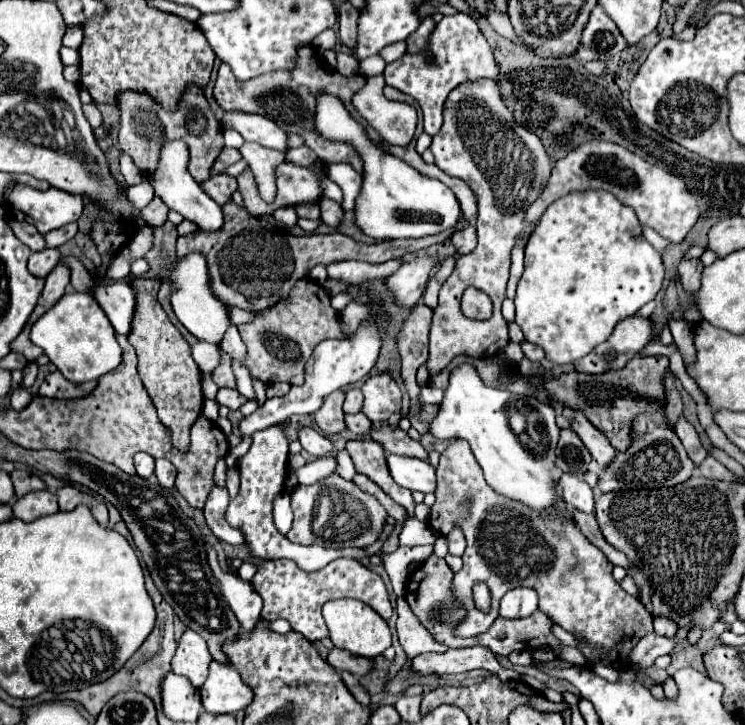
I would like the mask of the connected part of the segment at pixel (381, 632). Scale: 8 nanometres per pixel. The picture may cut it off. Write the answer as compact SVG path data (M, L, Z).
M331 600L323 606L323 618L331 632L331 640L337 648L343 648L355 656L375 658L391 646L391 630L387 622L375 614L371 606L359 600Z

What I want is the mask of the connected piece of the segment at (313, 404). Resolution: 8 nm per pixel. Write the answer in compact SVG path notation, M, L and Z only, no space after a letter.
M359 288L357 294L353 296L353 302L369 306L369 318L367 318L369 324L359 324L359 328L351 336L347 336L347 338L323 340L315 348L313 356L305 364L305 382L301 386L291 386L291 392L287 396L271 398L261 408L257 408L251 416L245 416L239 422L241 438L249 438L255 432L265 430L265 428L269 428L269 426L273 426L277 422L289 420L295 414L315 414L323 406L325 398L331 392L341 390L341 388L345 388L345 386L349 386L349 384L353 384L353 382L357 382L363 376L369 374L369 370L375 366L375 362L379 358L381 342L383 342L383 336L385 336L385 324L389 322L389 318L381 310L379 300L371 292L361 292L361 288Z

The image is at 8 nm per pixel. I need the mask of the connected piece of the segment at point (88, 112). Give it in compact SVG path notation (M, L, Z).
M95 104L83 106L83 114L85 114L85 118L89 120L89 124L91 124L93 128L97 128L97 126L101 124L101 112L97 110L97 106L95 106Z

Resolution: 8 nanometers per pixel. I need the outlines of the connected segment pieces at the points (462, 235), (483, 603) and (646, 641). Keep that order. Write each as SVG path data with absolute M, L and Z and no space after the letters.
M467 224L465 230L459 230L451 236L451 244L457 248L459 254L467 254L477 246L477 232L475 232L475 224Z
M475 584L473 587L473 596L477 608L483 612L487 612L491 605L491 594L486 584Z
M681 626L677 630L677 634L673 638L667 638L667 636L659 636L655 632L647 634L641 638L641 642L629 652L629 660L631 660L631 666L637 670L637 668L651 668L653 662L663 656L663 654L671 654L683 640L687 640L687 628Z

